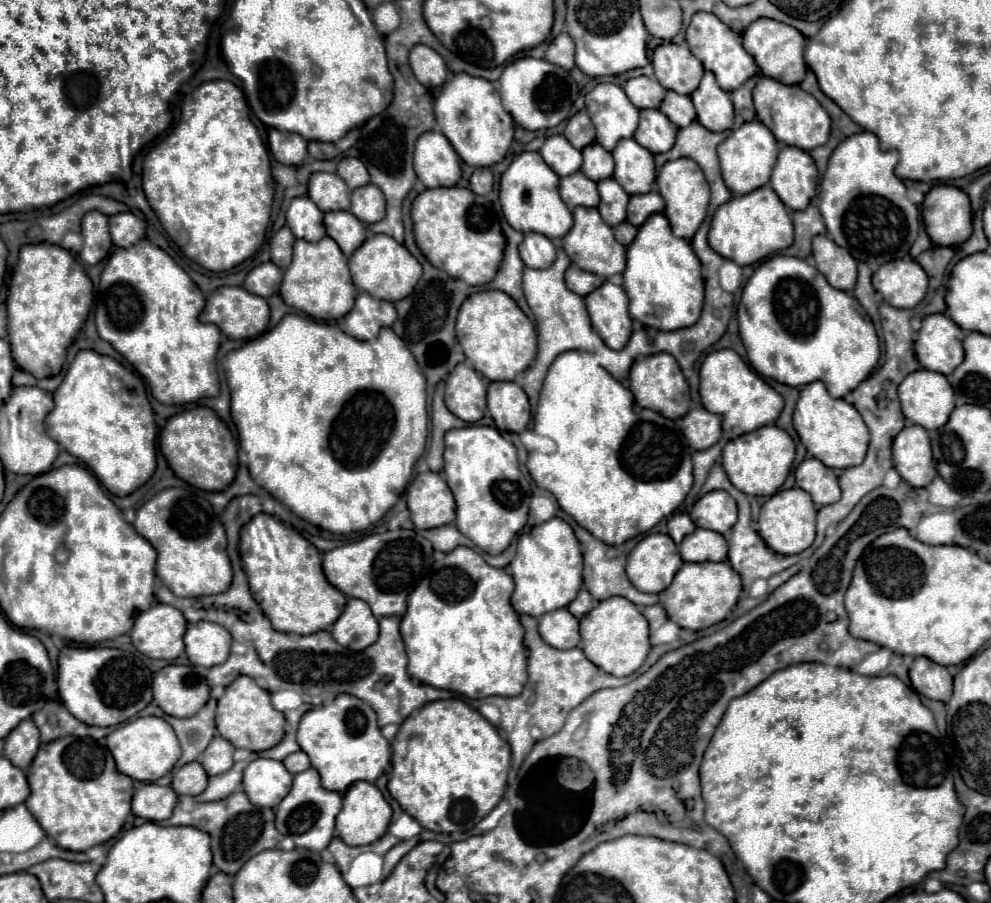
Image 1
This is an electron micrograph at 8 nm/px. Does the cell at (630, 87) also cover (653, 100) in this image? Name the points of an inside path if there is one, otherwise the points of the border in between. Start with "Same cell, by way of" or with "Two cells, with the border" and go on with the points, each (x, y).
Same cell, by way of (654, 98)

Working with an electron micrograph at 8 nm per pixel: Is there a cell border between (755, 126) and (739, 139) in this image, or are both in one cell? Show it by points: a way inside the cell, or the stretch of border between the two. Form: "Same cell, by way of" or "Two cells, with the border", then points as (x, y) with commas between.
Same cell, by way of (745, 130)

